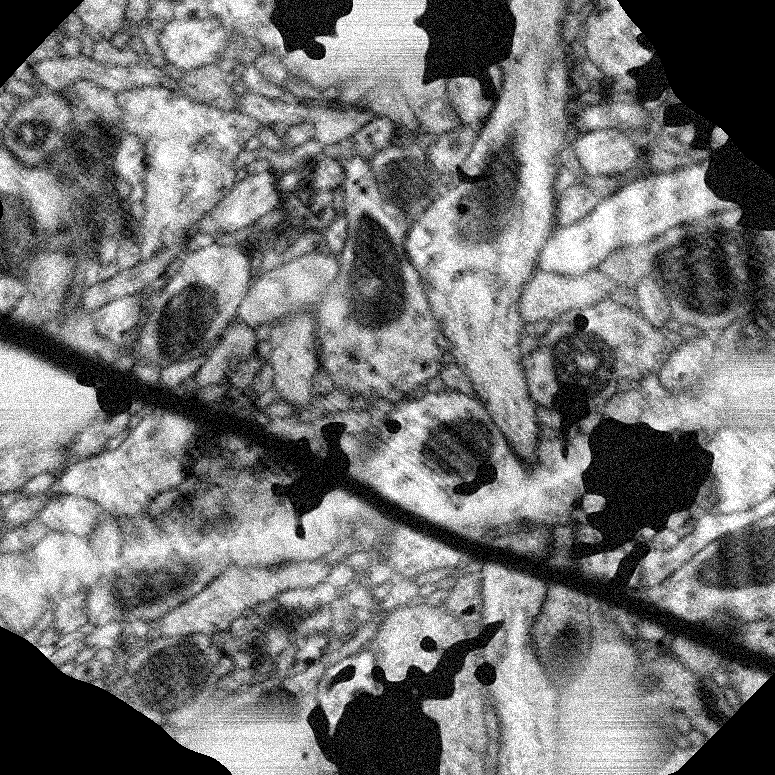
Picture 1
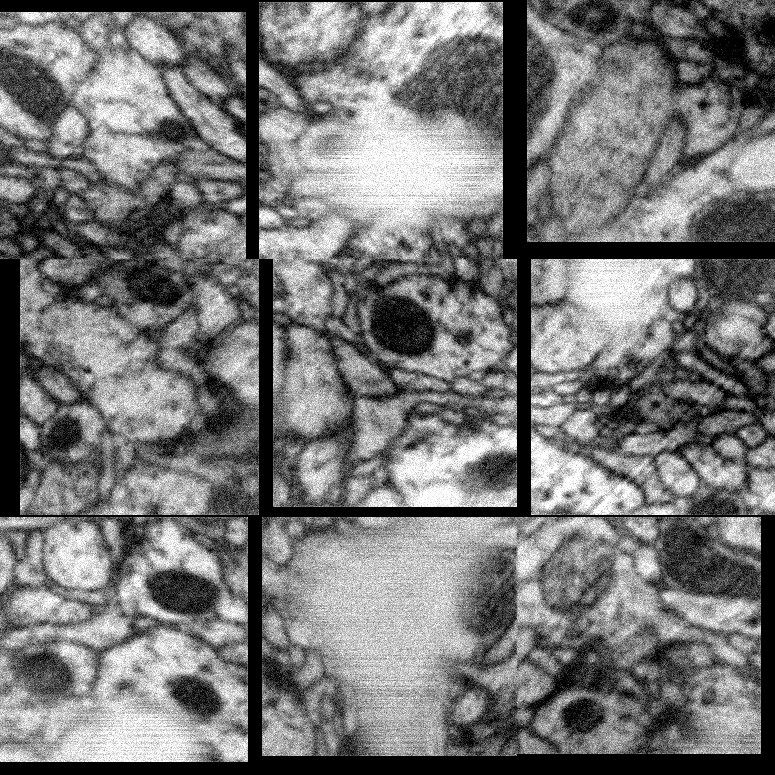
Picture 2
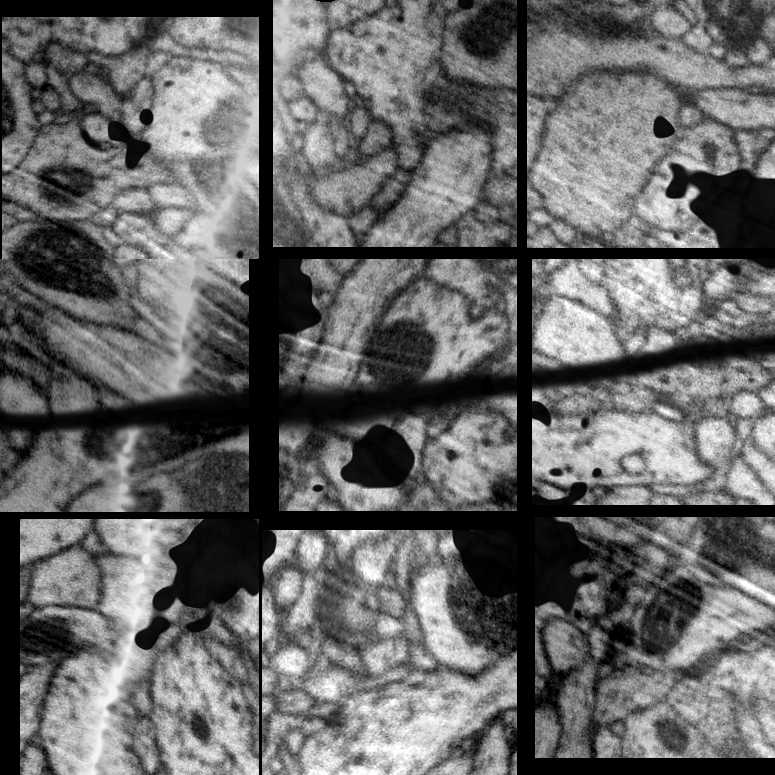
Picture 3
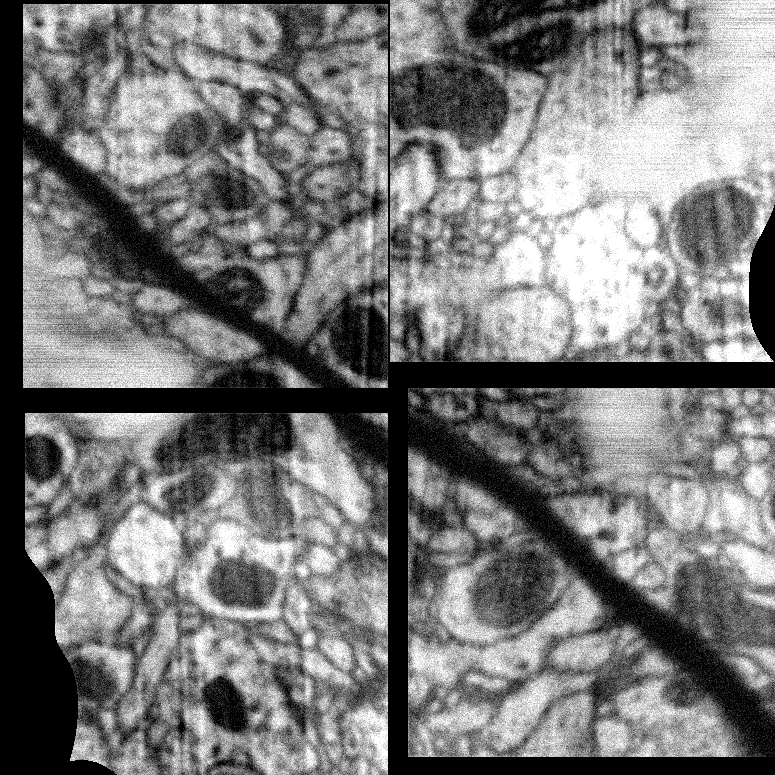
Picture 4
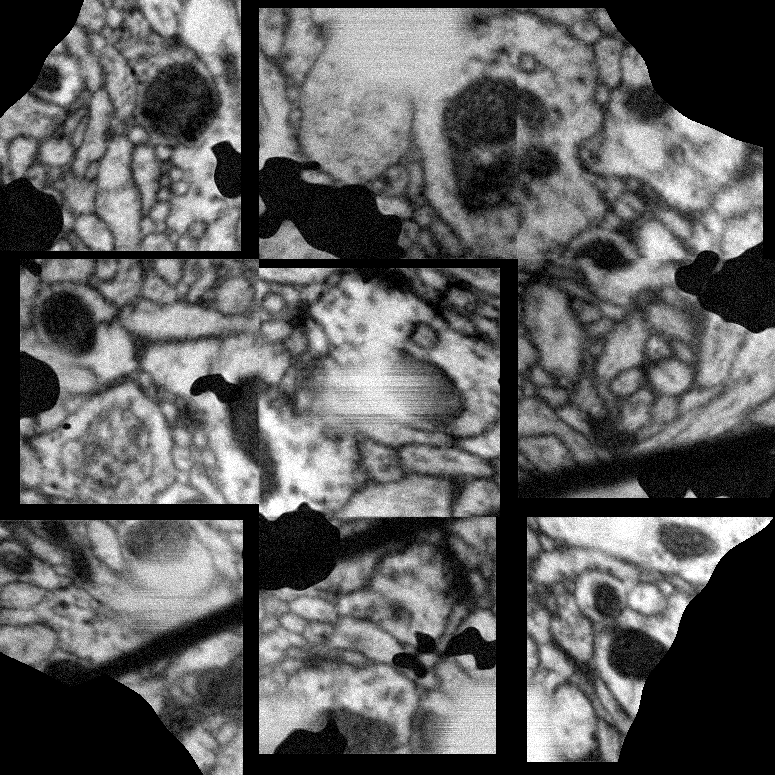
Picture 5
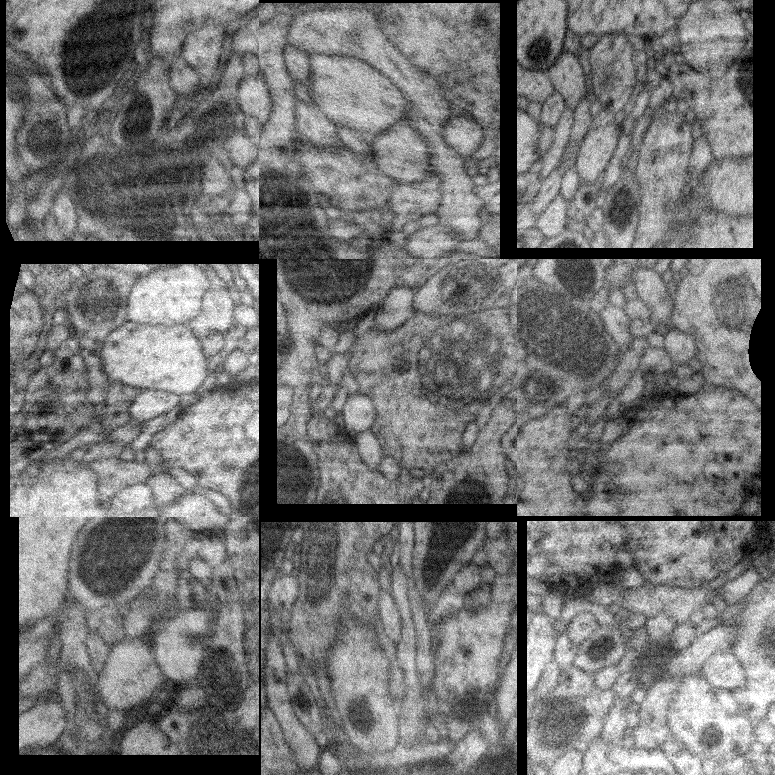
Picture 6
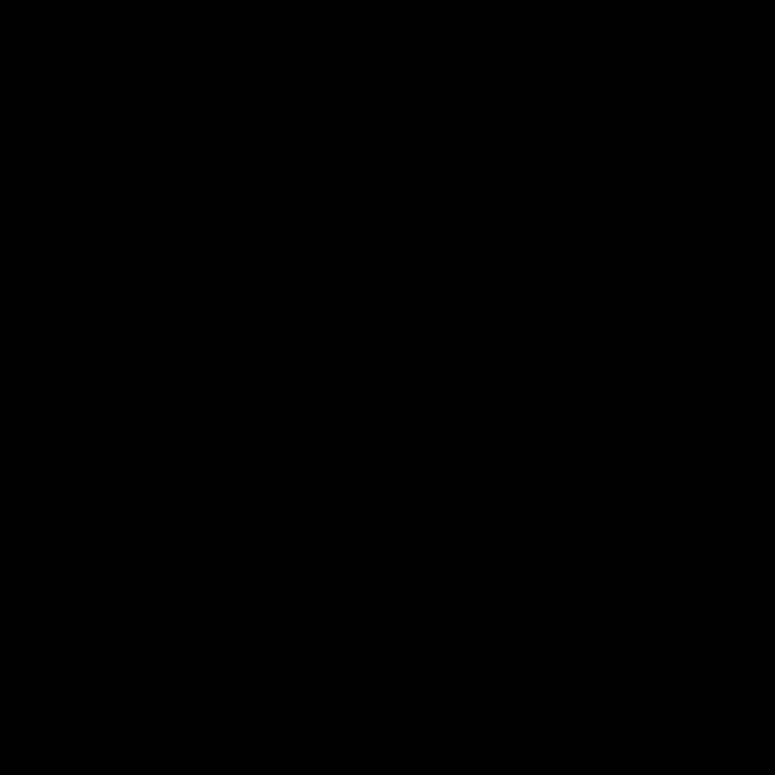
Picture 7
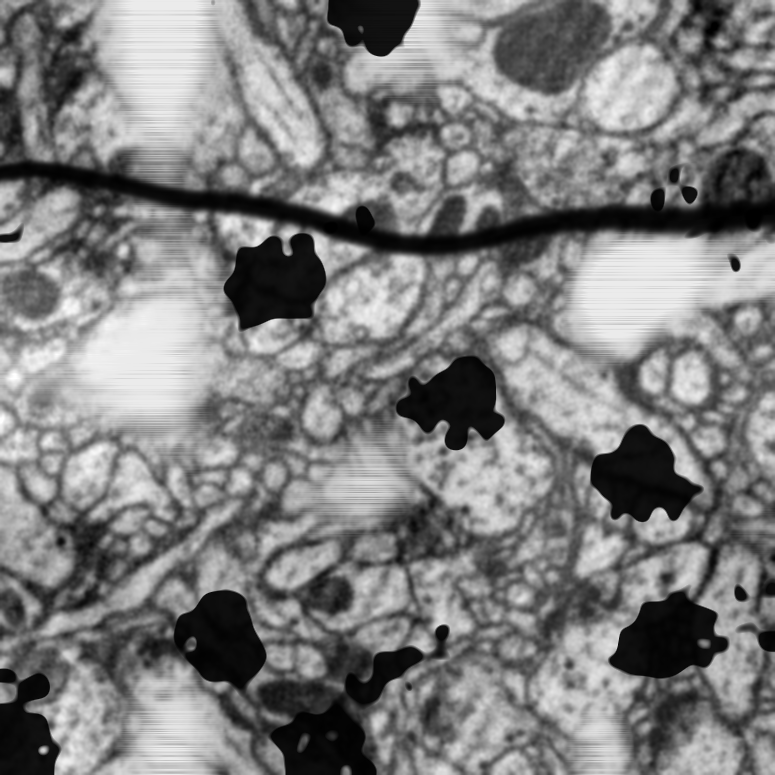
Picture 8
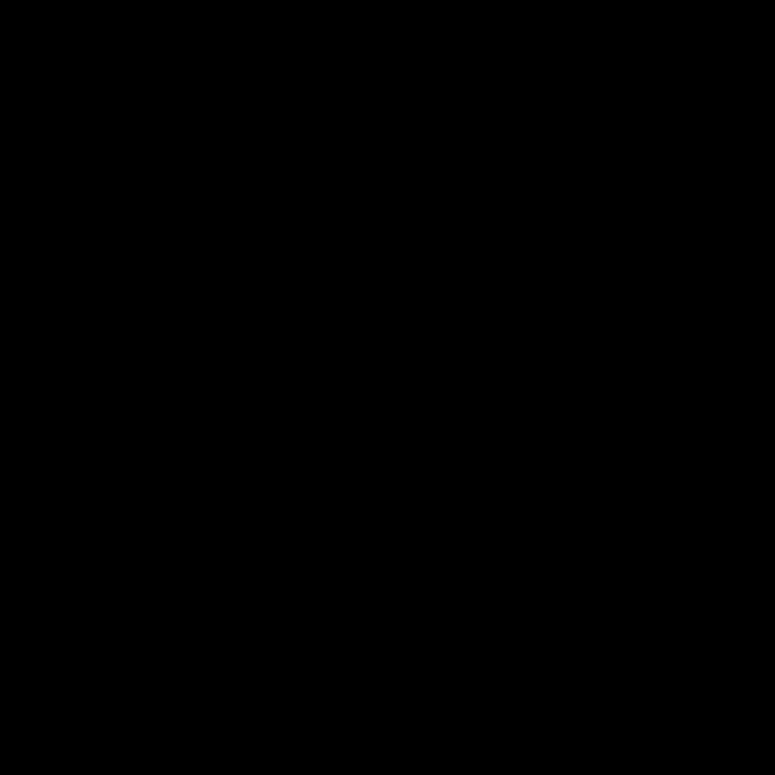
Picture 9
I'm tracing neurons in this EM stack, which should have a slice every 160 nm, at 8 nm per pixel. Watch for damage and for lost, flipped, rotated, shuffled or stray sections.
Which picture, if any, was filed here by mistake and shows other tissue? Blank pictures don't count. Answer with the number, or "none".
6

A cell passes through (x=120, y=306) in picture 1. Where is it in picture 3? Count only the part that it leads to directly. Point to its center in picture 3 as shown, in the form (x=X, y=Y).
(x=565, y=646)

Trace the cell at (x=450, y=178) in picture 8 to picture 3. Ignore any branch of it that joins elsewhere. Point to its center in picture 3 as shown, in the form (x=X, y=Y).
(x=317, y=146)

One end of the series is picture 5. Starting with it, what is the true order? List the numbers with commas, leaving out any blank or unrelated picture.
5, 2, 4, 3, 1, 8

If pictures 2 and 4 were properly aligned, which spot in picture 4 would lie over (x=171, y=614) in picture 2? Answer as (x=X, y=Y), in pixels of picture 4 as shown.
(x=224, y=614)

